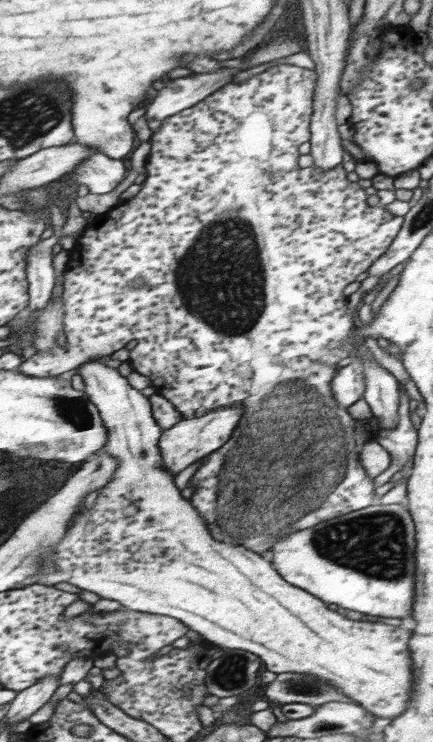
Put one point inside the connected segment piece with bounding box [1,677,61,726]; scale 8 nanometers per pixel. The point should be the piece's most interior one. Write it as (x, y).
(28, 702)

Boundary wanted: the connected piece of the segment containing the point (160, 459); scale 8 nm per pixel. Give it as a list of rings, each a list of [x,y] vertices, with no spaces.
[[[101,358],[89,360],[79,368],[79,373],[85,379],[85,392],[90,397],[91,402],[97,406],[99,412],[102,414],[103,422],[109,428],[107,446],[103,447],[103,452],[111,454],[113,458],[119,460],[119,469],[117,473],[111,477],[109,484],[105,485],[100,490],[99,495],[93,505],[93,508],[103,508],[103,512],[107,512],[107,516],[103,516],[103,520],[107,520],[107,524],[99,526],[97,530],[85,530],[85,534],[67,534],[59,545],[57,551],[51,555],[45,555],[41,559],[41,583],[47,586],[57,586],[61,582],[68,582],[79,589],[94,592],[100,598],[107,598],[107,600],[116,600],[125,609],[139,610],[139,612],[153,613],[156,615],[172,616],[177,620],[182,620],[191,630],[199,632],[201,638],[205,641],[211,642],[213,648],[220,650],[239,650],[250,654],[255,654],[260,660],[262,665],[265,664],[264,671],[271,672],[274,675],[281,674],[281,672],[303,672],[303,674],[315,674],[322,682],[333,684],[337,687],[343,695],[347,697],[364,710],[367,710],[371,716],[383,717],[385,719],[395,718],[397,714],[403,712],[403,708],[407,706],[407,690],[411,684],[411,670],[409,670],[409,652],[407,652],[407,640],[409,640],[409,632],[401,630],[393,624],[397,622],[384,621],[379,624],[379,621],[363,622],[357,620],[349,620],[345,616],[339,616],[333,610],[327,610],[322,600],[314,597],[311,593],[305,592],[301,588],[297,588],[291,583],[287,583],[273,568],[268,557],[259,555],[259,553],[245,548],[243,545],[236,545],[231,542],[226,543],[223,541],[215,540],[210,529],[207,528],[206,520],[199,515],[199,509],[191,503],[190,499],[183,496],[182,490],[177,488],[175,484],[175,477],[171,471],[167,471],[164,464],[164,455],[162,448],[159,447],[160,441],[163,437],[164,428],[159,426],[158,420],[154,417],[154,407],[151,404],[151,399],[145,397],[145,394],[137,388],[133,388],[129,384],[129,376],[121,376],[117,368],[111,368],[101,362]]]

